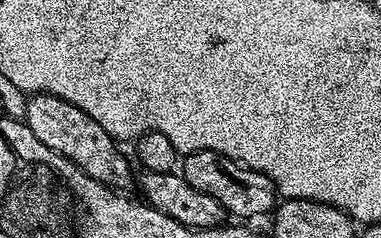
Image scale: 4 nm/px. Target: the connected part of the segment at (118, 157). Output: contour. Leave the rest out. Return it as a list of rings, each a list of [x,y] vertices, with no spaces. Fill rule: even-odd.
[[[36,93],[29,98],[23,122],[27,123],[30,133],[34,133],[34,137],[38,137],[42,145],[46,145],[46,149],[54,149],[54,153],[66,157],[74,165],[78,165],[82,173],[94,177],[94,181],[102,181],[102,185],[123,192],[129,190],[131,183],[133,186],[133,164],[130,159],[128,164],[127,157],[120,152],[121,144],[112,139],[110,133],[106,133],[106,129],[102,129],[102,125],[94,121],[94,117],[86,117],[86,113],[78,109],[78,105],[62,97]]]

